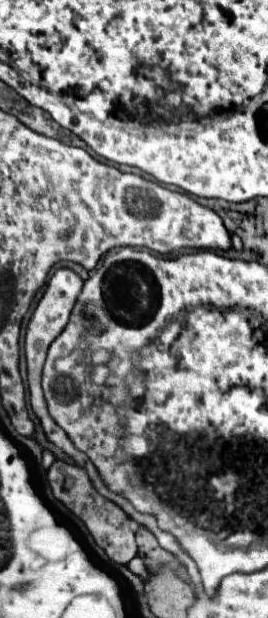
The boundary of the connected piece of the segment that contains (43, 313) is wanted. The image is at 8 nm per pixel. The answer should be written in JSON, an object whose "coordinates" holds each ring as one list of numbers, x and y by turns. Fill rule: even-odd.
{"coordinates":[[60,268,54,272,54,276,50,276,48,284,46,284,46,290,28,322,28,330,26,330,26,344,24,344,24,350,26,350,26,364,28,364,28,388,30,388,30,404,32,404,32,410,34,414,38,416,38,420,42,416,48,414,48,410,44,408,44,394,42,394,42,388,40,388,40,376,42,376,42,366,44,366,44,360,46,360,46,352,48,352,48,346,54,342,54,338,66,328,68,324,68,318,70,318,70,310,80,294,80,288,82,288,82,278,72,272,70,268]]}

